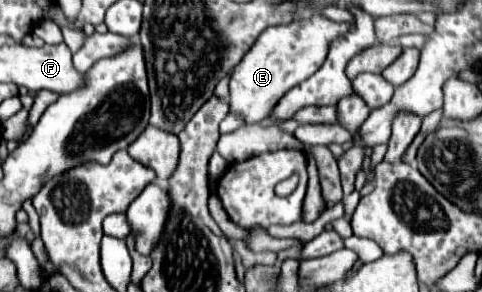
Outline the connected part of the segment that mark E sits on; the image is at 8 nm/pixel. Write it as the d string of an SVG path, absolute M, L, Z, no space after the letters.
M309 17L303 21L295 21L295 25L267 27L231 73L231 113L243 117L247 125L259 123L269 117L275 101L279 101L283 93L299 85L303 79L311 77L319 69L319 65L323 65L327 57L327 41L333 41L347 29L349 25L327 21L327 17Z

